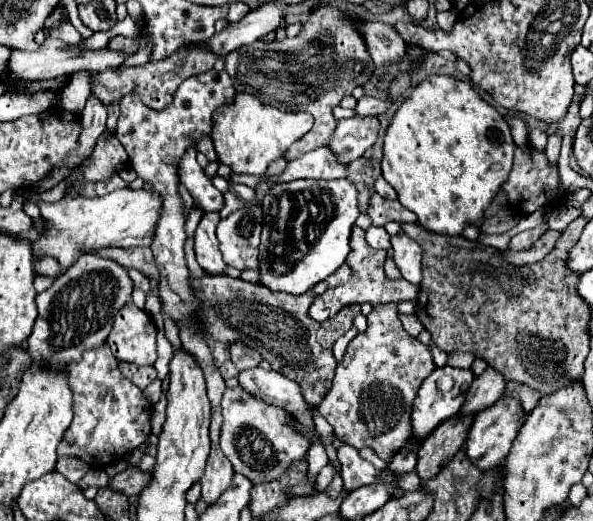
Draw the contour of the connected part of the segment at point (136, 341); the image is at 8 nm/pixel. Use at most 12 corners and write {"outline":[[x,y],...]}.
{"outline":[[132,301],[106,343],[118,361],[154,365],[156,325]]}

